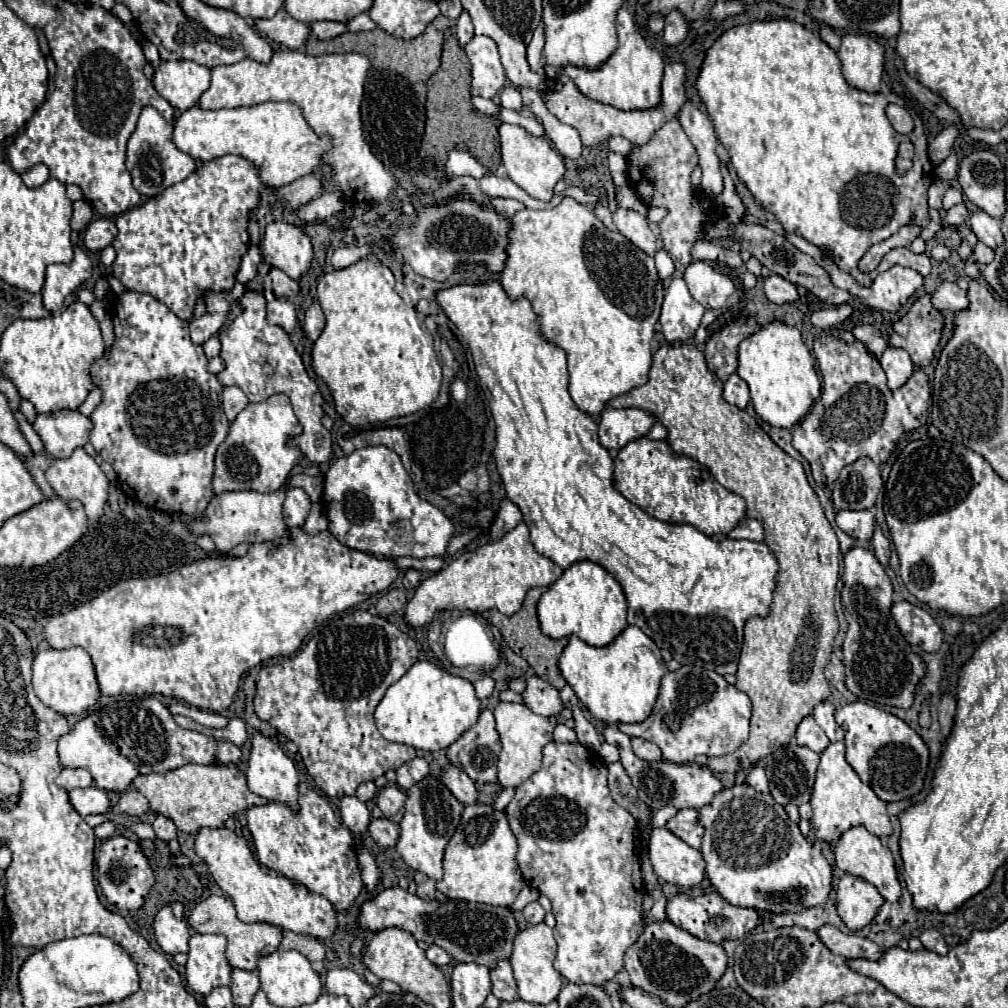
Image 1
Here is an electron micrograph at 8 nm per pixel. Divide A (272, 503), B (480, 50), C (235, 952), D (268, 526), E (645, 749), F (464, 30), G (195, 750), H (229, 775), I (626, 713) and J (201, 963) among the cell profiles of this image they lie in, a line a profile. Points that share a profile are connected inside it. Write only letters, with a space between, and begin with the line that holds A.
A D
B
C
E
F
G
H
I
J

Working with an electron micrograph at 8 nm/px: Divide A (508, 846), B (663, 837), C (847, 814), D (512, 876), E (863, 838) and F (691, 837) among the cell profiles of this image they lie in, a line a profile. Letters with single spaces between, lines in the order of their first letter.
A D
B
C
E
F

